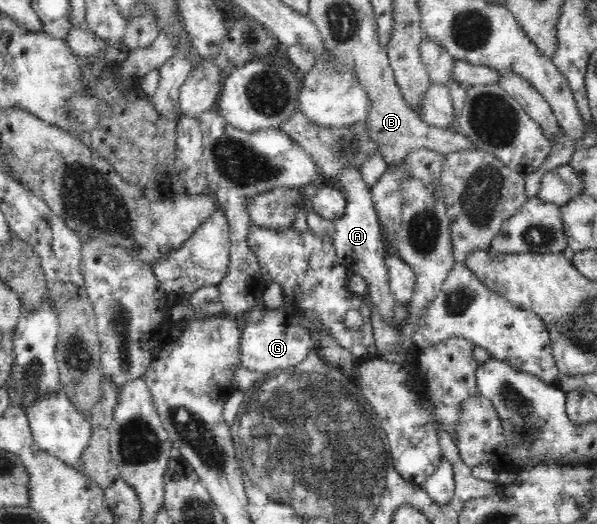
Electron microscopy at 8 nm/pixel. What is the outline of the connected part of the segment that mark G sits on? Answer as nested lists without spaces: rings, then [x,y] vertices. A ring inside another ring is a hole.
[[[267,310],[259,323],[245,322],[241,328],[241,365],[261,375],[295,368],[307,359],[317,345],[307,326],[291,322],[288,314],[282,311]]]

